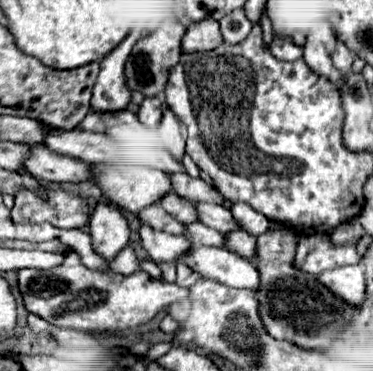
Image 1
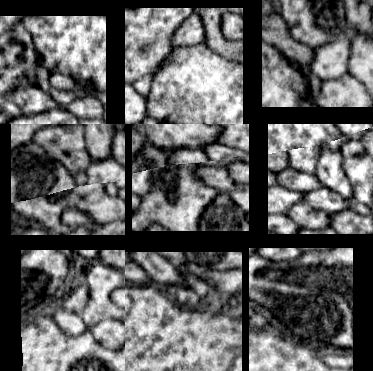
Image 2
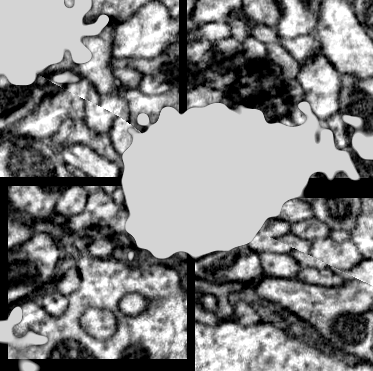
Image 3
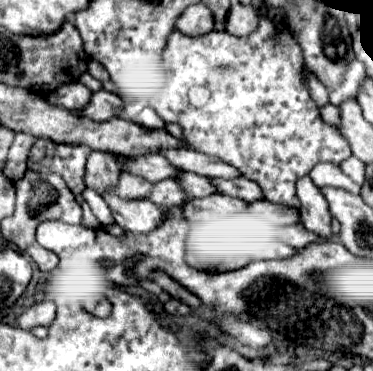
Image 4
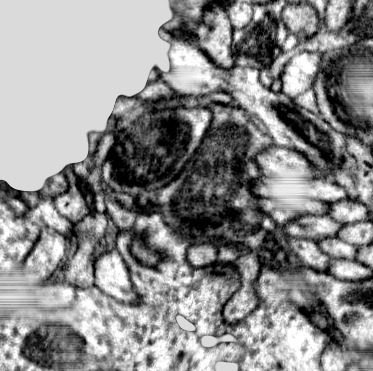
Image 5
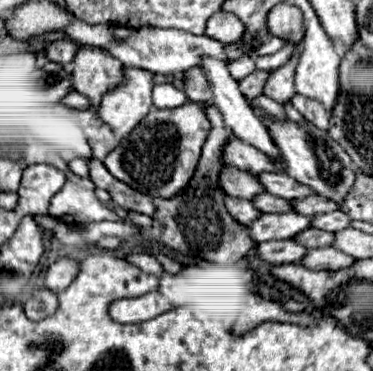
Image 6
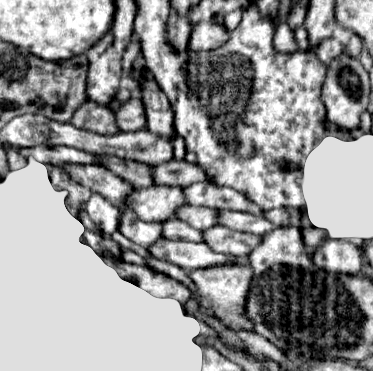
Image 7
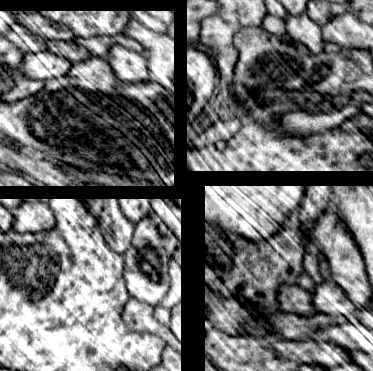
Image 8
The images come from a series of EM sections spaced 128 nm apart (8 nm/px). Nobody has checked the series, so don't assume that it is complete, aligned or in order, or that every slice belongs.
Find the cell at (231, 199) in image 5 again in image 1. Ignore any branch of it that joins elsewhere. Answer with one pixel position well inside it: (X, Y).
(224, 319)

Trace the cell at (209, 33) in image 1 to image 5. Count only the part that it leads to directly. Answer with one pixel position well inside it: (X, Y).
(305, 21)

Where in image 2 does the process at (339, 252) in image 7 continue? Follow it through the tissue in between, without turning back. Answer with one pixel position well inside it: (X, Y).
(330, 170)

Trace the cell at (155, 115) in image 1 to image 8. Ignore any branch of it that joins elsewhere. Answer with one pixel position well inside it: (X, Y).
(326, 298)

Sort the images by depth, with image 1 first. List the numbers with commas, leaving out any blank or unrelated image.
1, 7, 8, 4, 2, 3, 6, 5

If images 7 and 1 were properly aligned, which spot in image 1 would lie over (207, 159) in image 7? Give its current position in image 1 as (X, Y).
(208, 161)

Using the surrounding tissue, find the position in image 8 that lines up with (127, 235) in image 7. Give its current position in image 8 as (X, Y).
(319, 29)

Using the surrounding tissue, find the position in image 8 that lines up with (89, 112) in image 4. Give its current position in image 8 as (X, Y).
(297, 304)

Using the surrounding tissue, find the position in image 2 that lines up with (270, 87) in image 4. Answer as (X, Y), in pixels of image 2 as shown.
(270, 73)

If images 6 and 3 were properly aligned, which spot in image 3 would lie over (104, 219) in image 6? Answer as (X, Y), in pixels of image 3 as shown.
(120, 218)

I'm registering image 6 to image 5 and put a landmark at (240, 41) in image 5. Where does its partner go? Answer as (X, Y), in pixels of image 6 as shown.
(226, 44)

